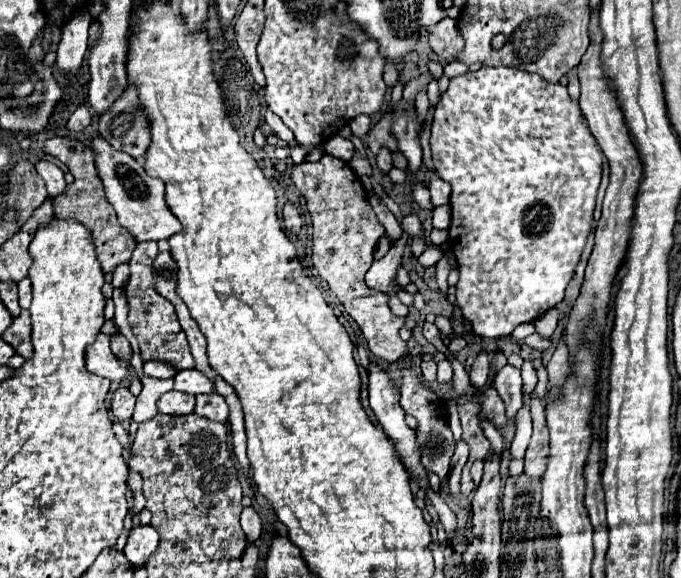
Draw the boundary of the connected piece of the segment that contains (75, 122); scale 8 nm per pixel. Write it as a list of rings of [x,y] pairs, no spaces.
[[[80,103],[78,107],[76,107],[76,111],[70,115],[70,119],[68,119],[68,129],[70,131],[82,131],[88,123],[90,123],[90,119],[92,119],[92,115],[90,115],[90,107],[88,107],[88,103]]]

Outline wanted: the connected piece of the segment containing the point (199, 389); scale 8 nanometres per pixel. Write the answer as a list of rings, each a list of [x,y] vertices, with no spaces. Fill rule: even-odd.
[[[186,369],[178,371],[174,377],[174,389],[184,391],[190,395],[202,395],[202,393],[212,393],[214,383],[198,369]]]

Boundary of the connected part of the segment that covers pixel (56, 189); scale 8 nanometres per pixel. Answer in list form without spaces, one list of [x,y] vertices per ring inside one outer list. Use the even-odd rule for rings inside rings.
[[[38,161],[36,163],[36,171],[40,173],[40,177],[46,181],[46,187],[48,187],[48,195],[50,197],[56,197],[58,193],[64,193],[66,191],[66,181],[64,181],[64,171],[50,163],[50,161]]]

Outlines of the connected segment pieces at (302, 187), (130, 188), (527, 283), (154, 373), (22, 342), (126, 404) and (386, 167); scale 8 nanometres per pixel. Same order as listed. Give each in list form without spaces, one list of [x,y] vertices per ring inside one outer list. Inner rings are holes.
[[[324,155],[316,163],[300,163],[290,167],[290,177],[312,215],[312,263],[318,275],[328,283],[330,291],[338,297],[344,311],[358,323],[370,353],[386,363],[394,363],[406,355],[406,341],[398,337],[406,317],[396,317],[388,307],[388,297],[380,291],[366,287],[364,275],[372,265],[372,251],[376,241],[384,235],[384,227],[378,223],[368,195],[358,175],[346,161]]]
[[[94,137],[92,149],[96,151],[96,167],[104,181],[106,197],[118,215],[118,223],[128,229],[136,241],[168,241],[182,231],[180,221],[164,201],[164,183],[160,179],[150,177],[134,157],[110,147],[102,137]]]
[[[480,67],[476,71],[468,71],[460,77],[450,79],[450,85],[446,93],[440,97],[434,121],[430,129],[430,147],[432,147],[432,161],[438,175],[452,185],[452,197],[450,197],[450,209],[452,209],[452,223],[450,223],[450,237],[448,245],[456,255],[460,279],[456,283],[456,301],[462,309],[462,315],[472,323],[472,331],[480,337],[502,337],[510,335],[512,329],[520,323],[534,321],[536,317],[544,315],[550,307],[556,307],[564,299],[564,289],[568,281],[574,275],[574,269],[580,261],[580,253],[586,245],[586,237],[592,229],[592,215],[596,205],[596,191],[600,187],[602,177],[602,153],[588,131],[588,127],[580,121],[580,107],[576,101],[570,99],[568,103],[568,91],[560,83],[548,83],[538,75],[510,69],[510,67]]]
[[[146,361],[144,363],[144,373],[148,377],[154,377],[154,379],[168,379],[168,377],[174,377],[176,369],[166,365],[166,363],[160,363],[160,361]]]
[[[22,309],[22,313],[18,317],[14,317],[14,323],[10,325],[10,331],[6,331],[2,335],[2,339],[14,347],[14,351],[18,355],[22,355],[24,359],[32,357],[32,343],[30,343],[30,331],[32,331],[32,323],[30,323],[30,311]]]
[[[118,387],[118,389],[112,393],[110,411],[112,411],[112,415],[114,415],[118,421],[124,421],[124,419],[130,419],[130,417],[132,417],[134,403],[136,403],[136,397],[130,393],[130,389],[128,389],[128,387]]]
[[[382,149],[376,157],[378,168],[387,174],[393,167],[392,153],[388,149]]]

